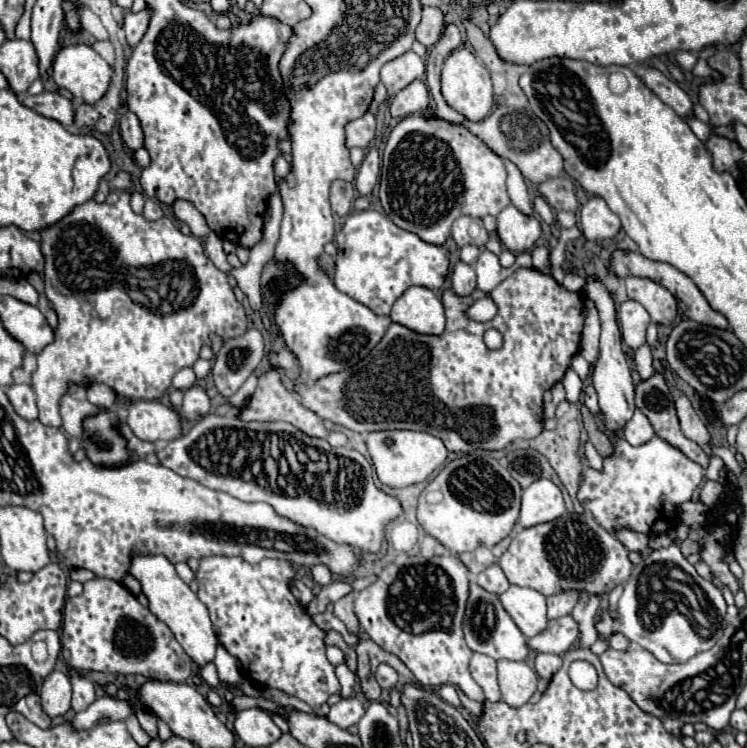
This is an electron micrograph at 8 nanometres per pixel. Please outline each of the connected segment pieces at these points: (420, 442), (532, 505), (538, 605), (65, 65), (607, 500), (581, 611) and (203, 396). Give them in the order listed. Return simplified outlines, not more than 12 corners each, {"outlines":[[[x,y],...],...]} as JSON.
{"outlines":[[[426,432],[366,434],[378,480],[426,482],[448,456]],[[536,480],[522,494],[522,528],[566,514],[560,488]],[[510,586],[500,602],[526,638],[546,630],[546,596]],[[86,44],[62,48],[52,78],[86,104],[114,70]],[[658,436],[612,438],[578,500],[608,532],[652,534],[704,468]],[[582,592],[572,610],[582,632],[580,646],[596,642],[592,618],[600,608],[596,594]],[[200,386],[184,390],[180,414],[196,422],[210,412],[210,398]]]}

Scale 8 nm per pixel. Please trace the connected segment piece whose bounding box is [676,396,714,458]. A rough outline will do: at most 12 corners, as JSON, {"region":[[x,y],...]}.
{"region":[[686,396],[676,400],[684,436],[712,458],[710,432]]}

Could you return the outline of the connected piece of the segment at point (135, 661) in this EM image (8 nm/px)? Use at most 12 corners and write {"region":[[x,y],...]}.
{"region":[[120,582],[68,598],[76,670],[186,682],[192,660]]}

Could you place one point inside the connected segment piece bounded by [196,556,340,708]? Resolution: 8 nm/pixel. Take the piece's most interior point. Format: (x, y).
(257, 620)

